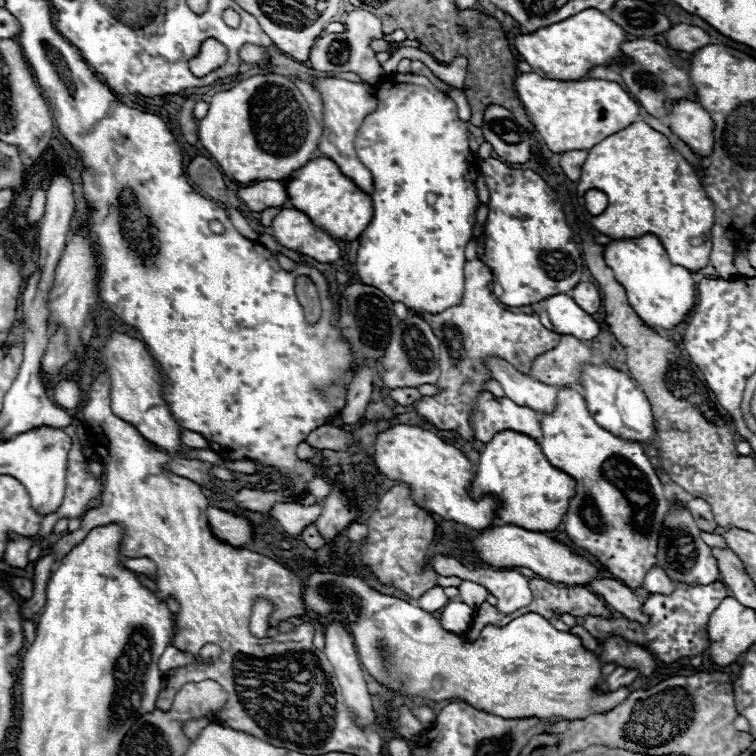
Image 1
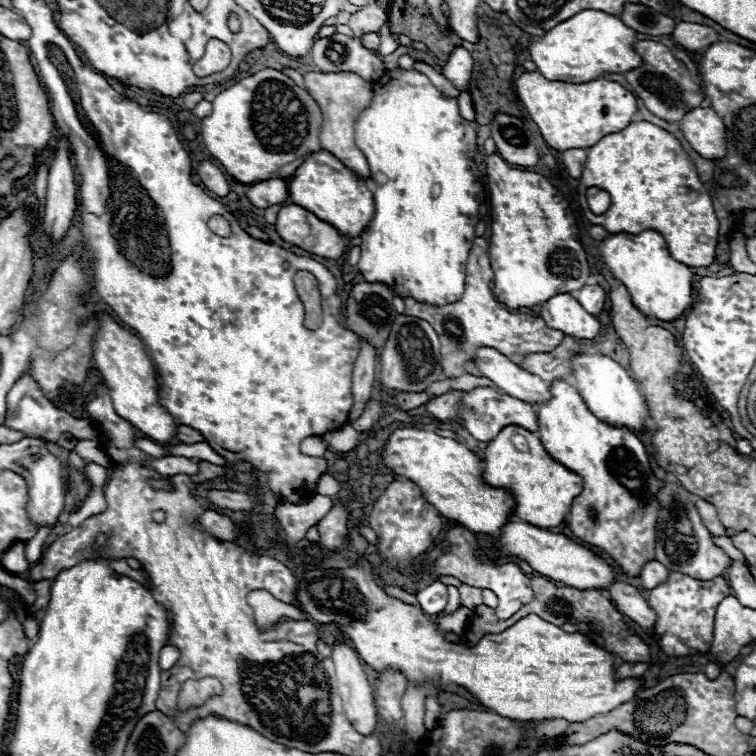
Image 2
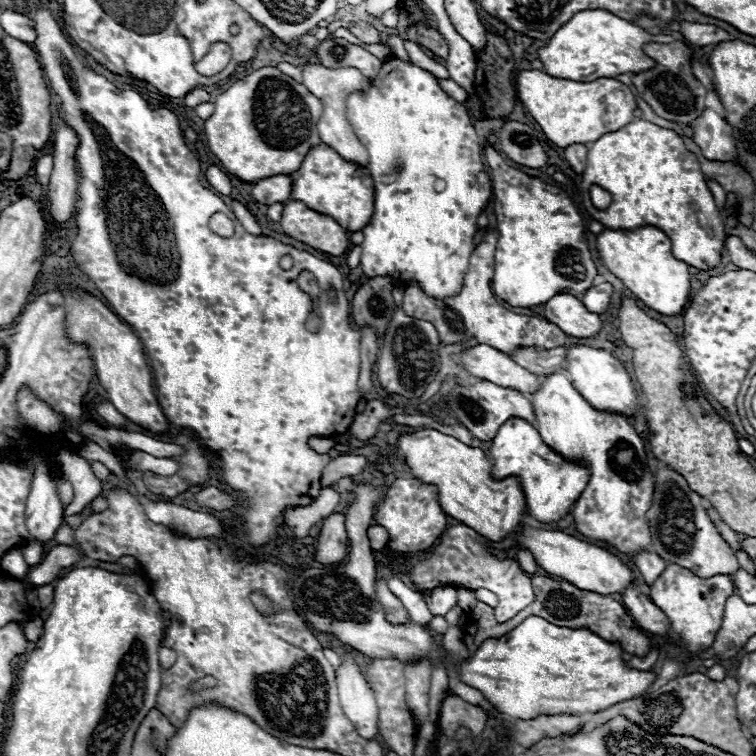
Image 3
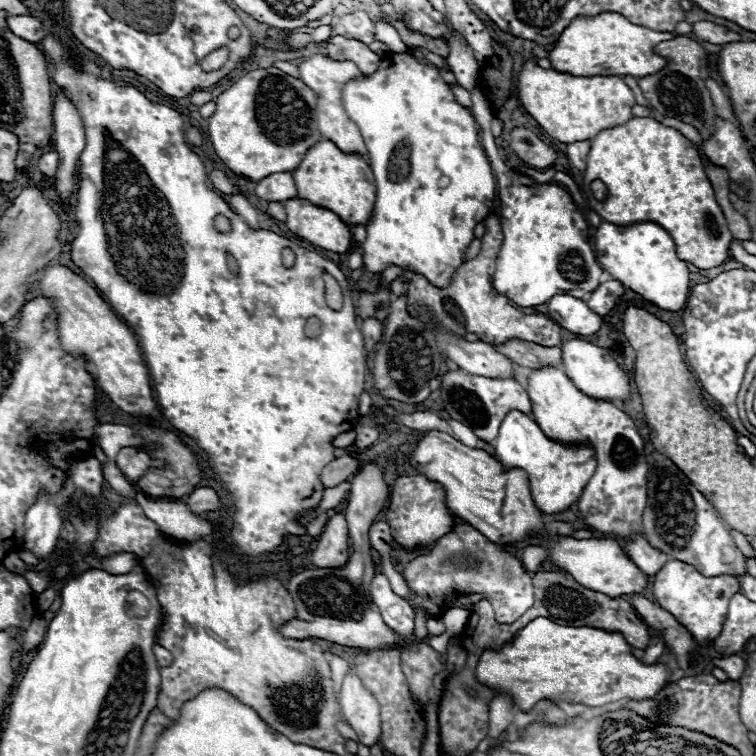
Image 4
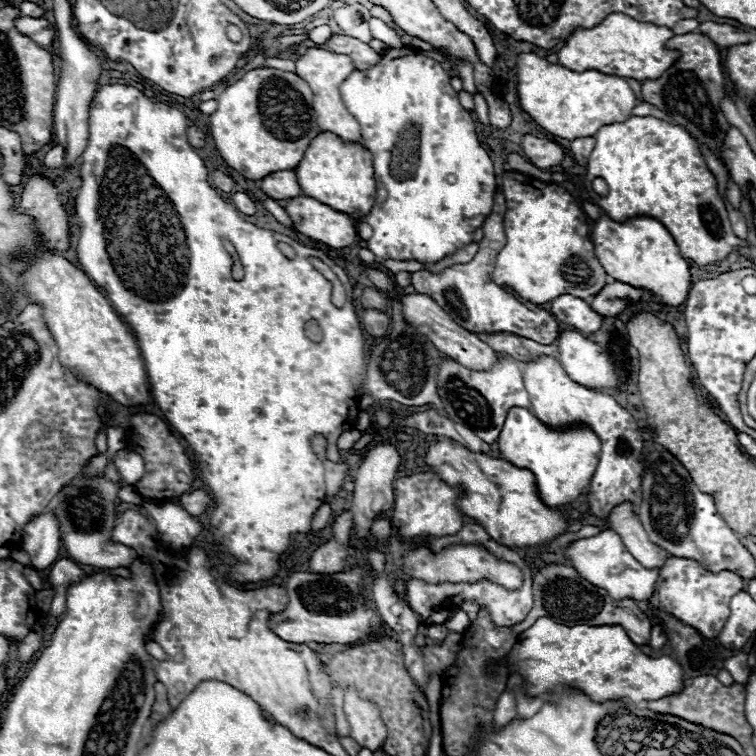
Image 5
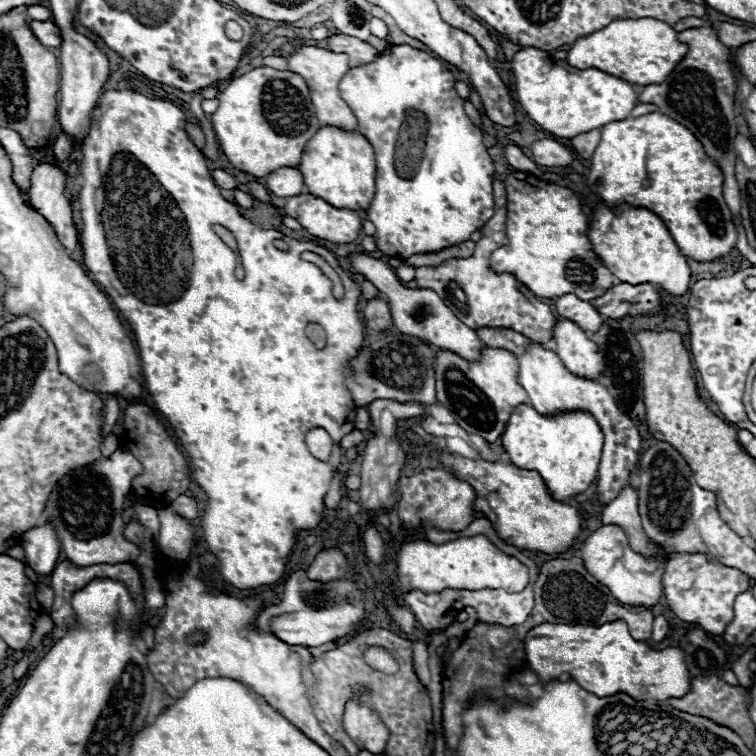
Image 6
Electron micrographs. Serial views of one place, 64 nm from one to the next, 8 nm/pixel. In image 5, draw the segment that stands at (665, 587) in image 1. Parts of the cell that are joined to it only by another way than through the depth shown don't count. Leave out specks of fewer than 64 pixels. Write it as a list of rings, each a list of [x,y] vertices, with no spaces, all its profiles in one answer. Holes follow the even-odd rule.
[[[622,504],[618,508],[614,508],[608,526],[612,530],[616,530],[626,546],[626,550],[648,570],[660,568],[666,558],[668,552],[664,552],[660,546],[652,544],[638,520],[638,516],[634,516],[634,510],[630,504]]]

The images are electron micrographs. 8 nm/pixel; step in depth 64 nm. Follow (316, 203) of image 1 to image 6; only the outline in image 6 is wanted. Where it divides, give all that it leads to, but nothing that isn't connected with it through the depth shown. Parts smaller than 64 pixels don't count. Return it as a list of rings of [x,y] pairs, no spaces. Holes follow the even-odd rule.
[[[320,128],[304,148],[298,164],[304,186],[312,196],[320,196],[334,208],[348,208],[354,212],[368,210],[374,198],[376,160],[374,150],[360,132],[342,132],[338,128]]]

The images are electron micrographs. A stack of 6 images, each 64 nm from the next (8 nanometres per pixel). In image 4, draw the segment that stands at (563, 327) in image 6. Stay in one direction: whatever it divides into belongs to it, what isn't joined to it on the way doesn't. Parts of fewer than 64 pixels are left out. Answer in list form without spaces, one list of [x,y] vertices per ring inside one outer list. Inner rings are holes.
[[[568,340],[562,352],[562,368],[566,372],[566,376],[576,384],[576,388],[580,388],[580,392],[584,392],[586,396],[592,396],[594,400],[608,400],[608,402],[626,402],[630,398],[630,380],[628,376],[620,370],[618,362],[604,350],[598,348],[590,342],[584,340]]]

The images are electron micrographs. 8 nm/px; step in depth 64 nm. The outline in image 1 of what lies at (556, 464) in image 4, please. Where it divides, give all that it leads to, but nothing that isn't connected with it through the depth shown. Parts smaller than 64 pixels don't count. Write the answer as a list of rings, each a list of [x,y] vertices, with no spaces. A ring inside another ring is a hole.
[[[512,430],[498,432],[480,452],[474,480],[468,490],[472,500],[482,500],[488,494],[496,496],[500,500],[496,518],[502,524],[514,524],[530,532],[556,530],[568,510],[568,500],[574,496],[574,492],[576,482],[566,472],[560,472],[548,464],[540,444]]]

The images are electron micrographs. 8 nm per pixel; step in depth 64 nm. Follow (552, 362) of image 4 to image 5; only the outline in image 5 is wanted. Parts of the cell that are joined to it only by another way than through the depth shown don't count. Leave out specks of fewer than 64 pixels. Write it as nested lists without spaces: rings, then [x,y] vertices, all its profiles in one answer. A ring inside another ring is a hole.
[[[484,334],[480,336],[492,350],[506,354],[518,362],[534,362],[538,356],[554,356],[558,358],[558,346],[538,344],[534,340],[516,336],[516,334]]]

